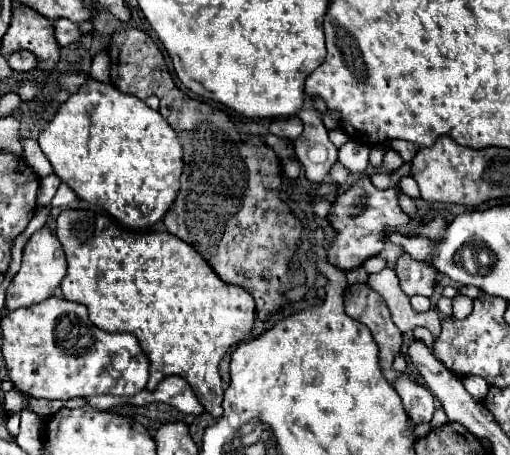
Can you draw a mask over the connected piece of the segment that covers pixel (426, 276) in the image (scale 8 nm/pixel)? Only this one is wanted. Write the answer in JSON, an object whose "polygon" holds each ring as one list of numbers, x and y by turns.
{"polygon":[[404,253,396,261,396,275,400,277,400,287,408,297,412,295,432,297,436,277,438,277,438,271,434,269,434,265,416,261,408,253]]}

